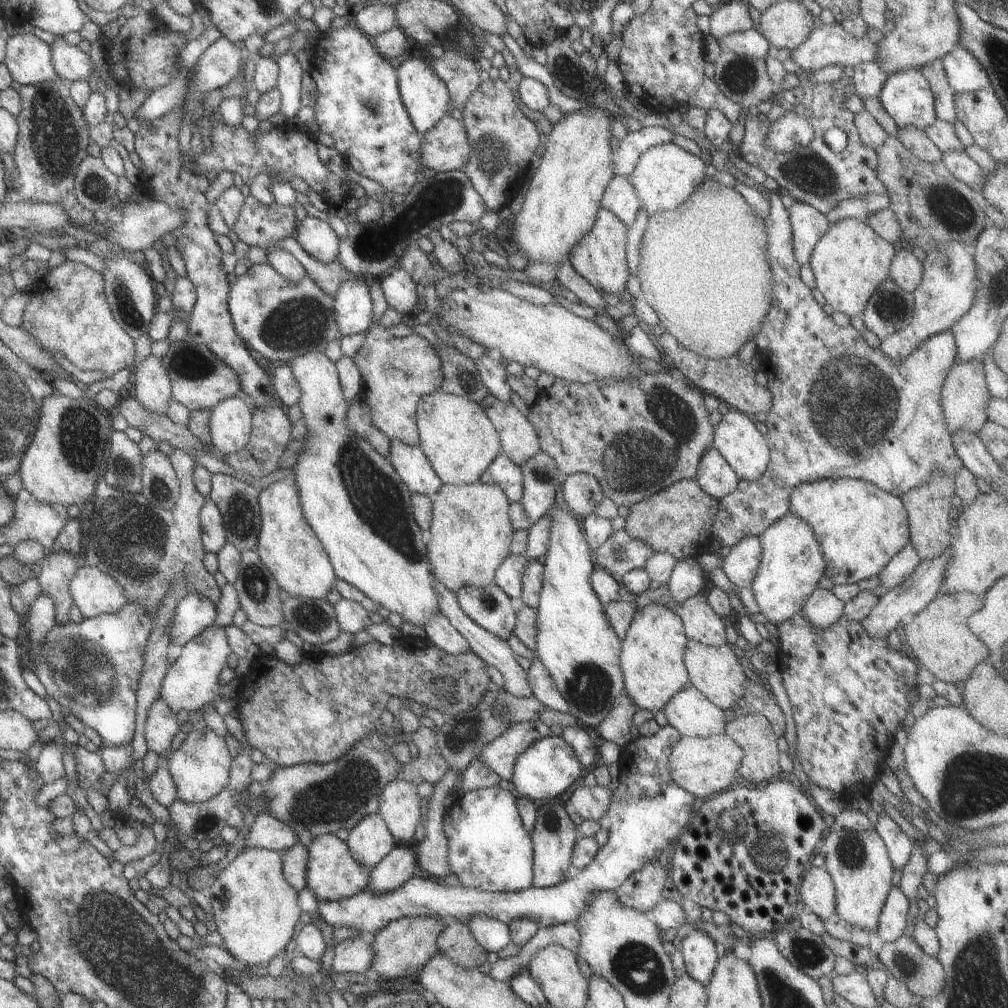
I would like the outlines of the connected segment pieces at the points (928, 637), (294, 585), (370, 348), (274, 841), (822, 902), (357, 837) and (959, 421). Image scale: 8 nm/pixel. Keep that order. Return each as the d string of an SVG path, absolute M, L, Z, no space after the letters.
M961 591L935 595L909 621L904 621L903 642L919 667L925 668L935 681L962 684L978 662L986 660L987 647L969 632L966 622L982 603L982 595Z
M283 478L259 489L258 509L260 529L254 551L272 574L277 586L294 597L325 599L336 576L315 533L304 521L293 479Z
M373 325L363 337L352 361L362 378L361 398L369 407L373 426L387 436L389 442L418 444L416 408L419 399L439 390L442 370L436 350L415 333L404 337L392 336L388 329Z
M261 812L255 816L247 837L243 838L245 847L261 847L281 852L297 843L297 836L287 824L267 812Z
M808 867L798 882L797 892L804 908L820 919L835 912L834 888L824 868Z
M376 812L363 817L350 828L345 841L352 859L362 867L377 864L396 844Z
M982 360L954 361L944 376L940 388L940 401L942 415L950 436L959 429L967 429L972 433L986 421L986 404L991 398L984 381L984 370Z

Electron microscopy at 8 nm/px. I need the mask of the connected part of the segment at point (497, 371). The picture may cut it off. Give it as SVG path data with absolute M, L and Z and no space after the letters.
M484 352L480 358L475 359L473 362L489 396L491 398L495 396L499 400L498 403L511 403L509 398L510 388L505 383L504 362L497 356L491 358L487 352Z

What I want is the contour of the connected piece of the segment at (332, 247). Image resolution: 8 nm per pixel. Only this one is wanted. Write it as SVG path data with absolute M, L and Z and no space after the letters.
M315 217L297 221L293 237L301 250L315 261L328 263L338 254L339 239L328 223Z

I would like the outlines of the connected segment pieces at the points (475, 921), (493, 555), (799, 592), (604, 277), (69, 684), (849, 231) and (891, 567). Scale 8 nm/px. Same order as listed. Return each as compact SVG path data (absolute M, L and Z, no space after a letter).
M470 916L465 924L474 939L487 951L499 952L510 941L508 926L500 920Z
M478 480L469 485L442 484L428 496L431 501L431 518L428 526L429 543L425 556L430 572L446 589L457 592L462 586L481 588L492 582L496 566L510 553L512 526L508 517L509 499L499 486Z
M789 512L758 534L757 540L761 549L760 559L748 588L753 592L759 607L758 613L764 614L775 626L799 612L807 595L817 589L817 582L824 575L826 564L812 528Z
M600 208L596 212L593 226L572 246L568 256L573 270L591 283L597 290L624 296L624 286L628 277L625 250L627 227L609 210Z
M127 601L117 612L108 615L82 618L77 623L69 620L54 623L43 635L34 656L33 673L46 694L96 732L101 738L101 746L131 744L136 721L136 690L152 622L153 619L135 601Z
M852 218L831 223L815 243L807 265L812 270L813 288L821 293L834 312L853 317L863 310L871 294L888 278L888 268L897 246L879 238L867 223Z
M911 543L902 546L902 549L876 574L879 577L879 585L873 592L881 596L892 586L903 582L920 562L919 555Z

